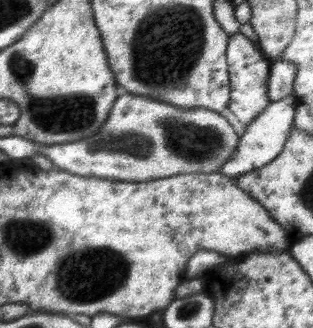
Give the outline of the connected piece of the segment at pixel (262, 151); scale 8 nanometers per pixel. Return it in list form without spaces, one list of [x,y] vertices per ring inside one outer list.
[[[292,93],[279,101],[270,101],[270,104],[246,127],[246,132],[238,140],[236,152],[220,167],[218,173],[229,177],[238,176],[274,160],[280,154],[294,128],[296,103],[297,99]]]

